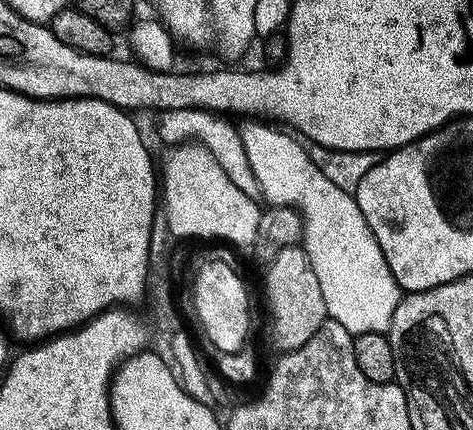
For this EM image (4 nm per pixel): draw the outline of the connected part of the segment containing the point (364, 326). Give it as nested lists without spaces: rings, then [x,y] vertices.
[[[251,120],[246,124],[248,126],[243,126],[241,130],[245,152],[248,153],[249,164],[260,181],[264,199],[272,207],[291,207],[303,218],[301,242],[313,264],[313,272],[317,272],[317,280],[321,280],[321,293],[325,295],[328,319],[341,324],[341,328],[356,336],[367,333],[386,335],[399,307],[401,291],[355,195],[341,192],[337,184],[332,184],[323,175],[321,168],[313,164],[308,147],[298,137],[290,133],[282,134],[279,128],[259,120]]]

